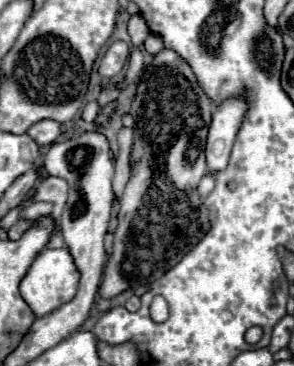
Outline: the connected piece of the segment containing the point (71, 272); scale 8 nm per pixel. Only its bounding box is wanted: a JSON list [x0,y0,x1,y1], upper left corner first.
[20,247,80,317]

